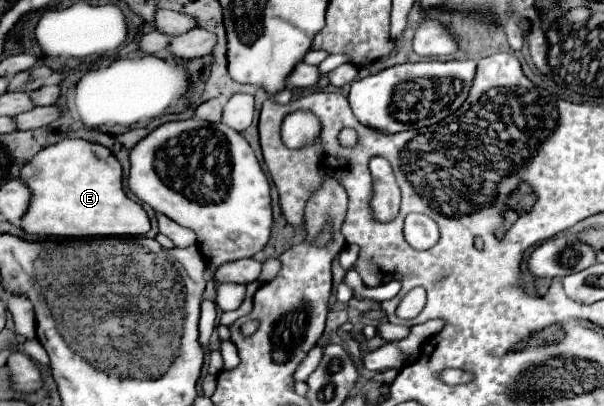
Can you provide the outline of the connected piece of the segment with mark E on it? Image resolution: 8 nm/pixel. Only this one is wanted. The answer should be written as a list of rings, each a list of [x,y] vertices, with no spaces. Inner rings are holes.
[[[65,139],[41,149],[21,171],[21,179],[33,189],[33,201],[21,225],[33,235],[57,237],[93,237],[93,235],[143,235],[151,229],[145,209],[131,201],[123,191],[123,167],[103,145],[85,139]]]

